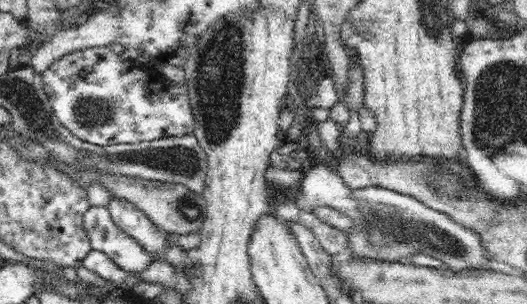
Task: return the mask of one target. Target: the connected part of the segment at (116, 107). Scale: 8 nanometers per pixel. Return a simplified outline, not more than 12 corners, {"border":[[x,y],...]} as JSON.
{"border":[[109,47],[41,76],[57,122],[110,146],[196,135],[188,86]]}

